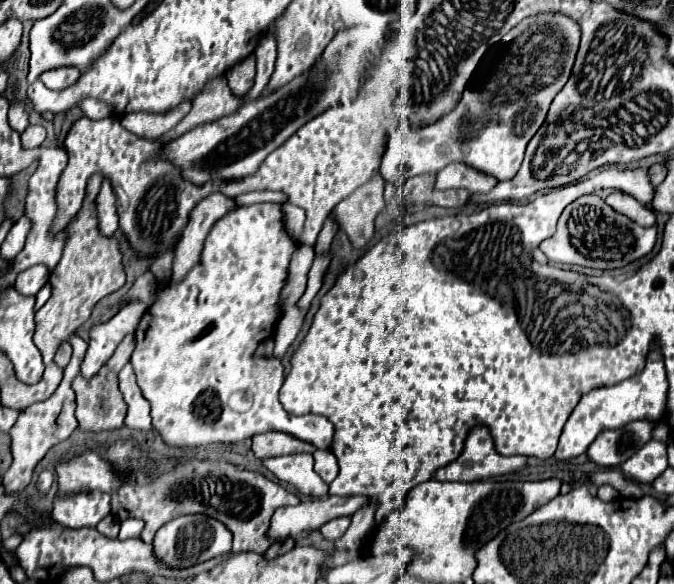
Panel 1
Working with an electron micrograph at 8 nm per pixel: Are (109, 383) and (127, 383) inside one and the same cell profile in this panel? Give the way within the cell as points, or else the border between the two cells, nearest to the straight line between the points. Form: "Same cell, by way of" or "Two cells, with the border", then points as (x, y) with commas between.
Two cells, with the border (124, 425), (128, 406), (119, 388), (119, 374), (130, 363)

